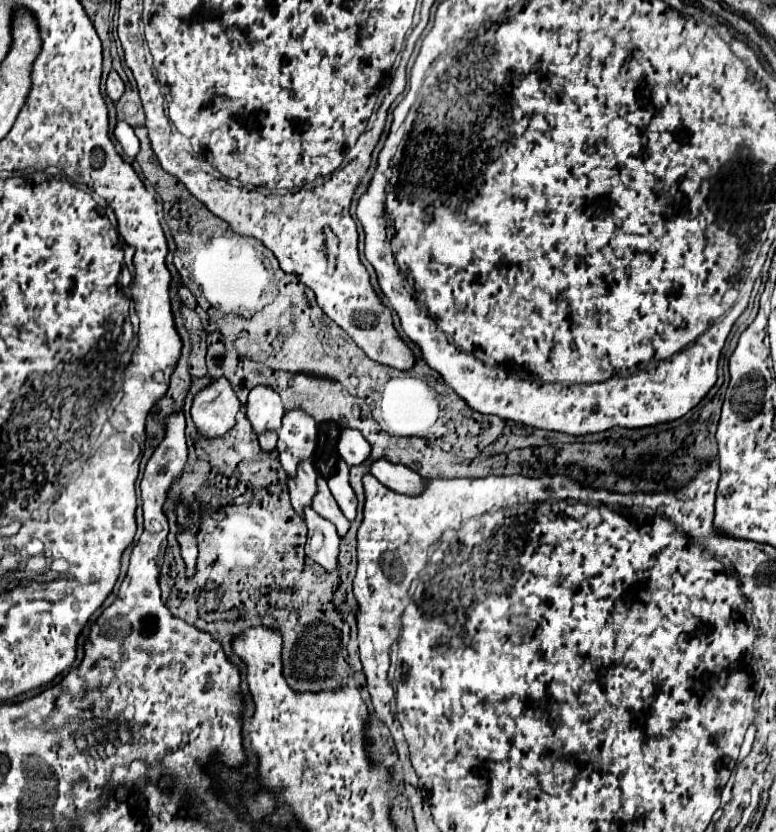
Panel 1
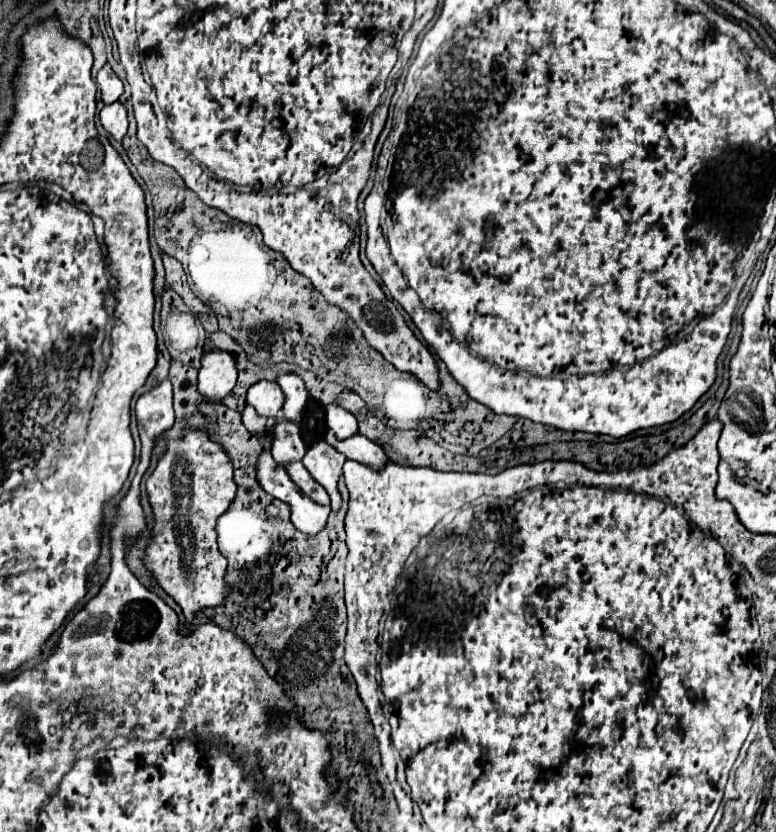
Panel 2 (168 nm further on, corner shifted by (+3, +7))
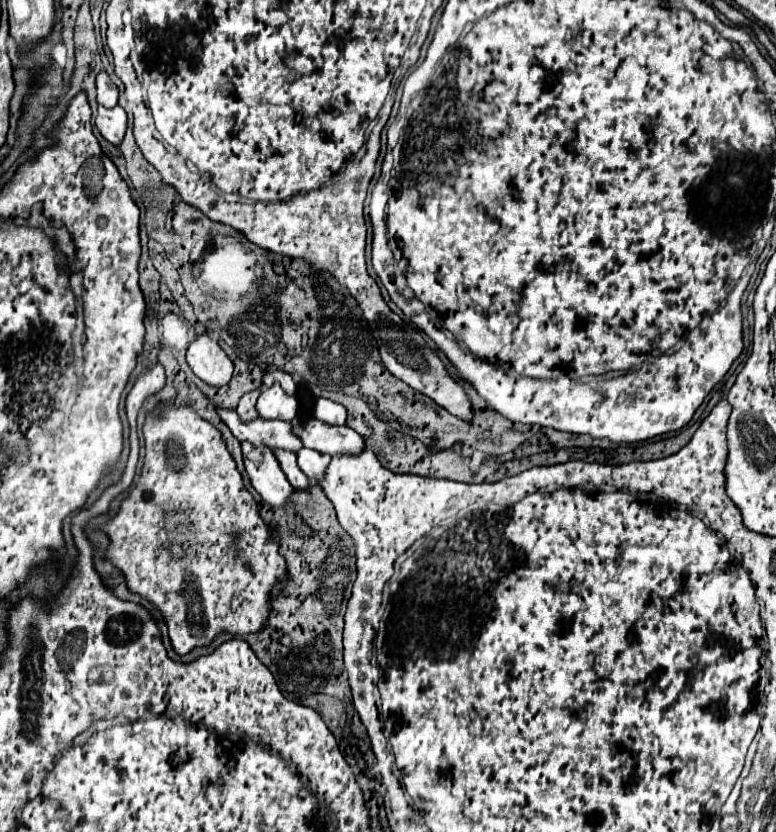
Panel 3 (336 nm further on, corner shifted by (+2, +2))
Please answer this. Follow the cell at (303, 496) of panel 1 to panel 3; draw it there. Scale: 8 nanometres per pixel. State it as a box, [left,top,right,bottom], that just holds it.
[217,408,303,452]

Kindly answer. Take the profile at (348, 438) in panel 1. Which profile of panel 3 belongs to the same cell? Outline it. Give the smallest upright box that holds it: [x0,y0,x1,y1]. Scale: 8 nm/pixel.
[315,398,347,426]

